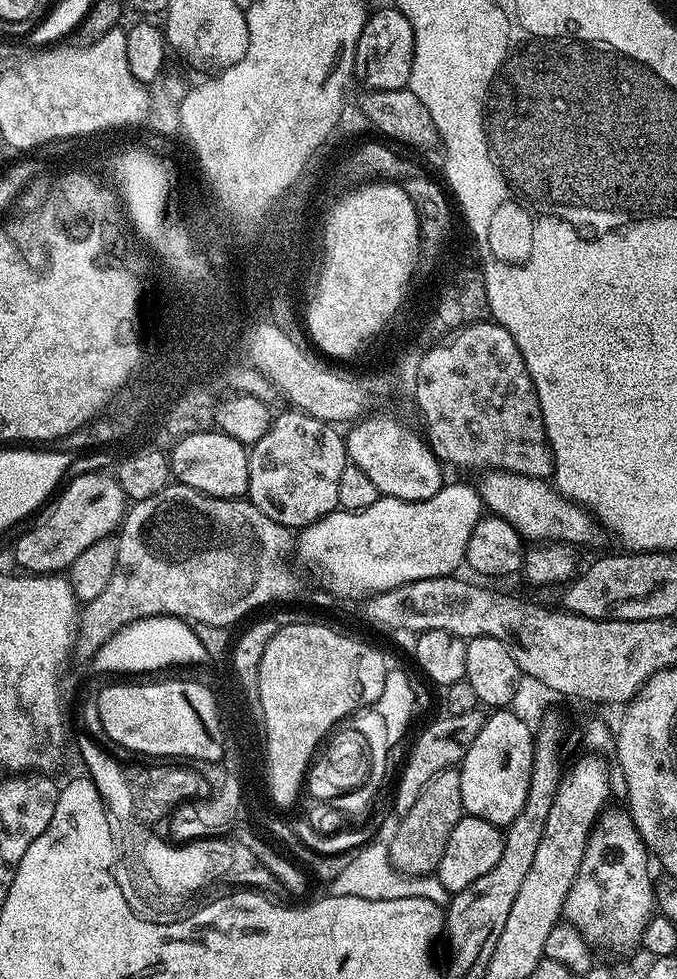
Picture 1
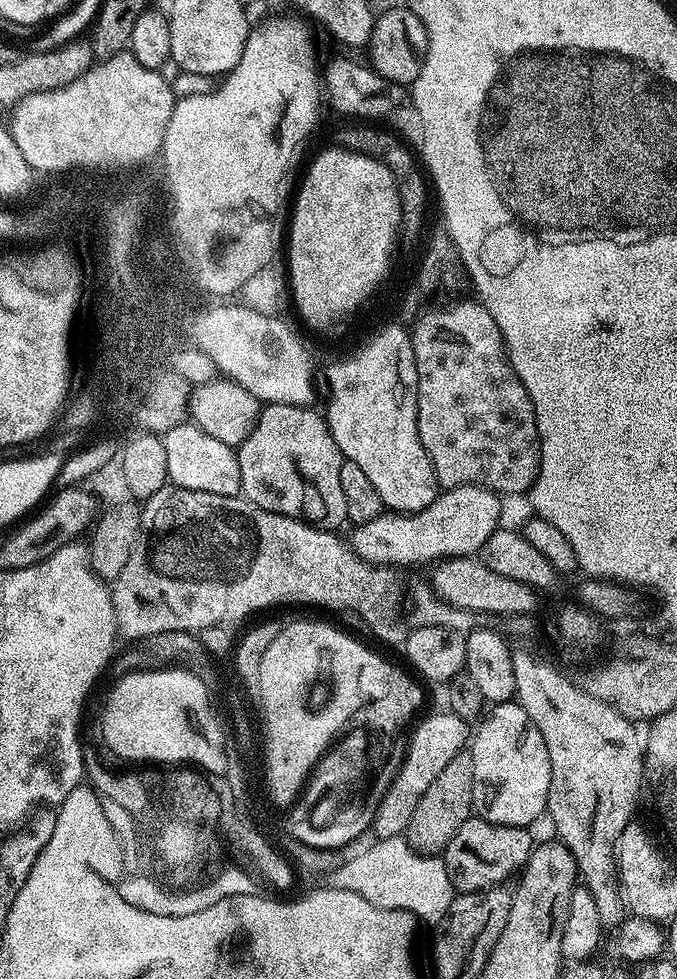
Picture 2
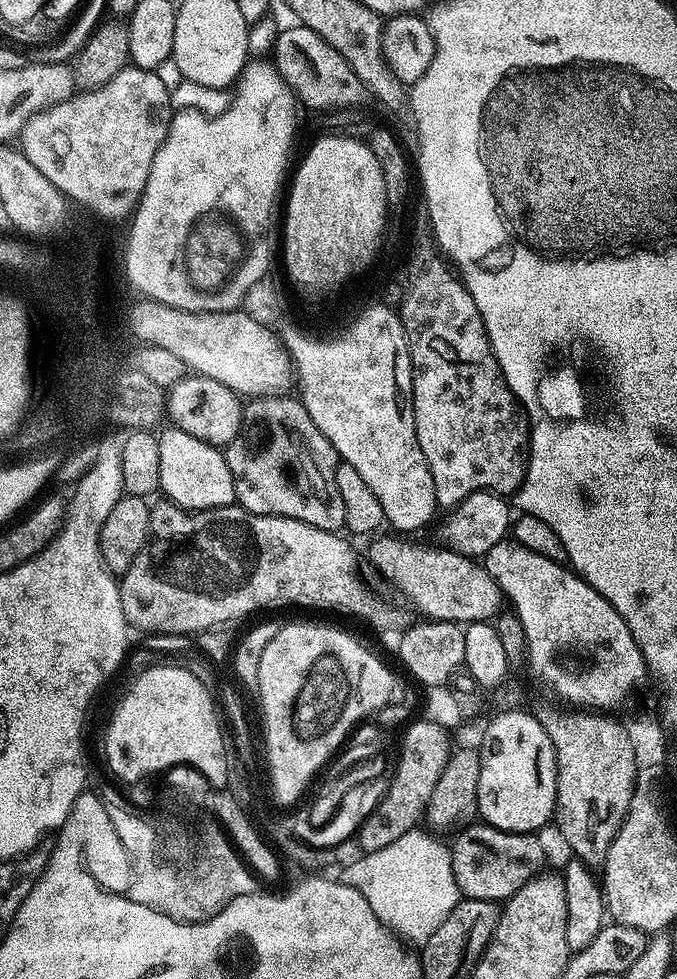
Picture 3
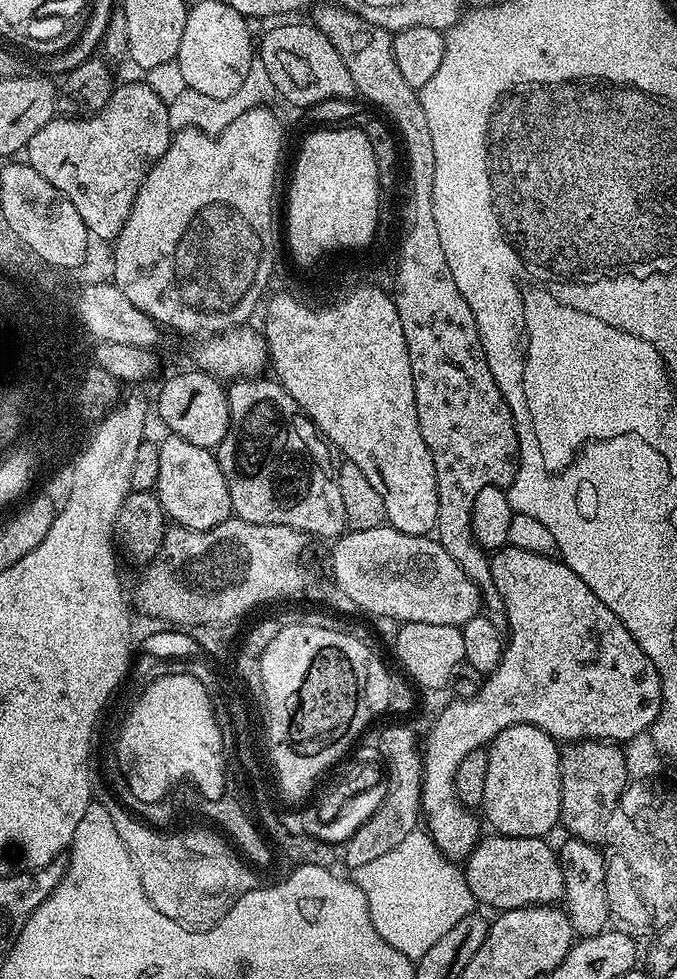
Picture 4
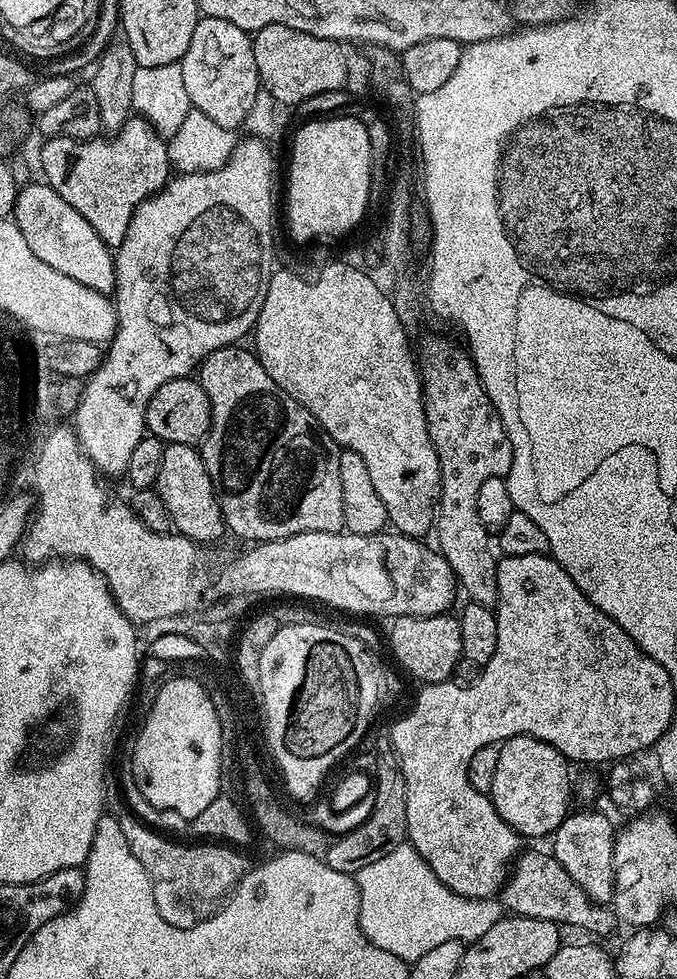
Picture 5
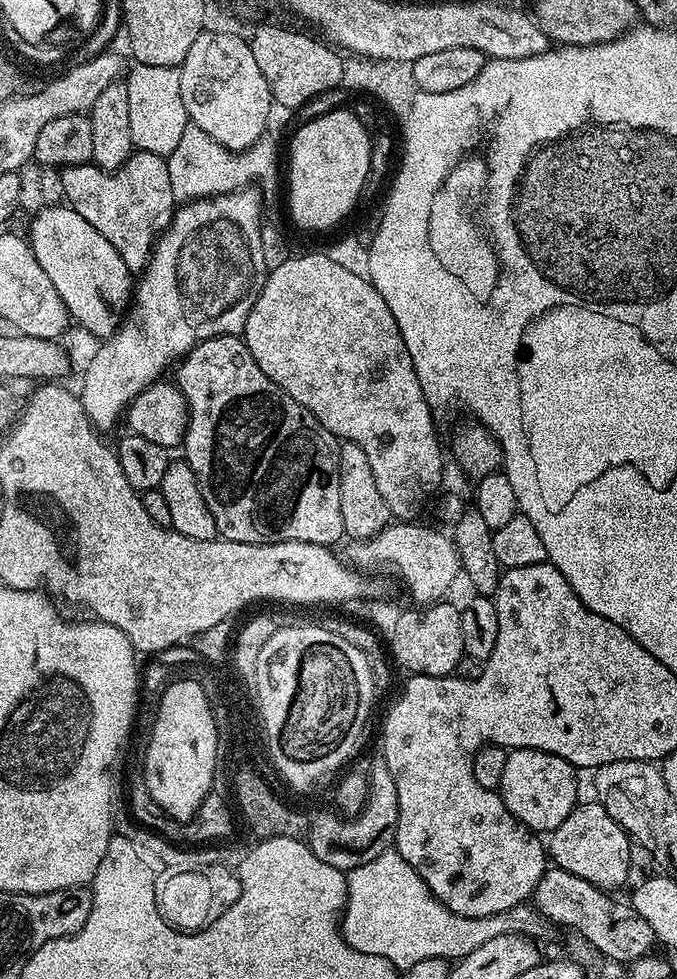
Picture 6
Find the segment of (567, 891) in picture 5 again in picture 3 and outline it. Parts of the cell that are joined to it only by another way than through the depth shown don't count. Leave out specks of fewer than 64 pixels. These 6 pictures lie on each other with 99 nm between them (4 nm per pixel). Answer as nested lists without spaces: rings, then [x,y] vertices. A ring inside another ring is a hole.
[[[472,822],[461,827],[455,836],[456,841],[451,841],[450,844],[454,878],[460,887],[461,897],[469,900],[506,902],[515,892],[522,890],[522,886],[526,886],[526,882],[530,882],[545,867],[544,848],[536,841],[535,835],[526,832],[503,832],[483,822]]]

